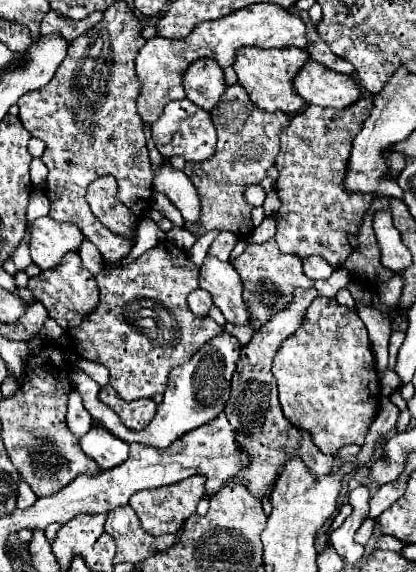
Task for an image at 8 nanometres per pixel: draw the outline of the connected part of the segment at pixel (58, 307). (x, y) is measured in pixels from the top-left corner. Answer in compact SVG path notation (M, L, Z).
M65 254L65 258L61 260L61 266L57 266L57 270L47 270L35 278L29 278L29 288L31 288L33 296L41 304L45 304L45 308L49 310L49 316L53 316L65 330L79 326L83 316L93 312L93 308L97 306L95 276L83 266L79 254Z

